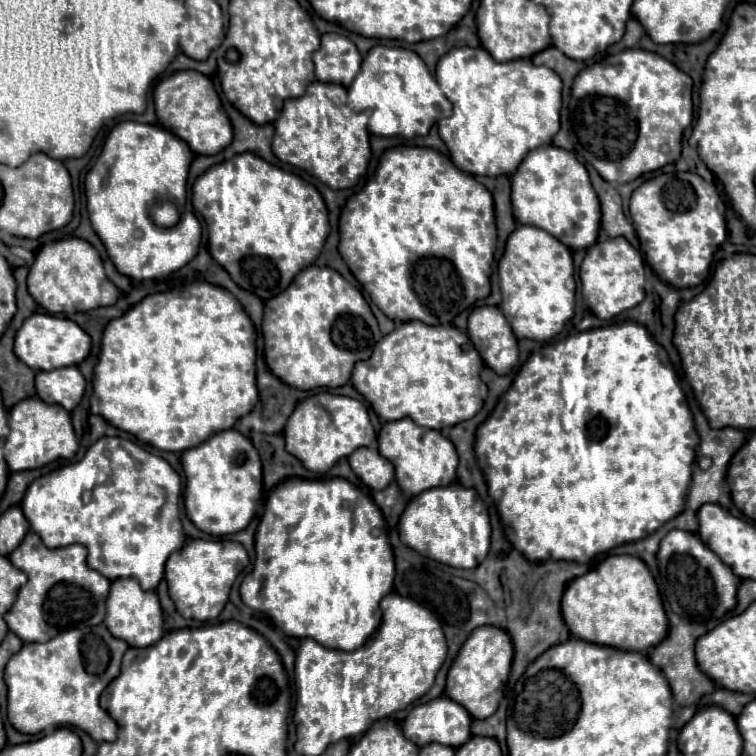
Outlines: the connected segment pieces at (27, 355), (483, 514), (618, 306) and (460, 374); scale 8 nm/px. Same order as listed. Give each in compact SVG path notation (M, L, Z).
M33 314L23 322L15 336L15 354L33 370L55 370L61 366L81 364L91 350L91 338L67 318L57 318L51 314Z
M461 484L425 490L411 498L399 520L399 538L405 546L453 568L479 566L489 552L489 536L489 514L481 498L473 488L463 488Z
M611 238L593 244L583 258L579 276L581 276L581 292L585 304L601 320L611 320L619 316L623 310L635 308L645 298L643 258L625 238Z
M411 320L383 336L369 360L357 362L351 384L371 404L377 416L387 422L411 418L417 426L445 430L473 418L481 410L481 368L483 360L465 332L453 324L427 326Z

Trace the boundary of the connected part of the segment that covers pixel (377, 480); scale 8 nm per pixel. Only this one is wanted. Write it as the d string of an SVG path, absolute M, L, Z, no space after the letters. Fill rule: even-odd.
M361 448L349 456L351 470L371 490L383 490L395 478L393 464L379 454L377 448Z

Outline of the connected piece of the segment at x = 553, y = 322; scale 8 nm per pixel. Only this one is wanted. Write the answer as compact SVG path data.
M519 224L515 232L509 236L503 258L499 260L499 286L503 294L503 302L499 308L505 314L517 338L549 340L555 334L559 334L575 314L575 278L571 250L541 228Z

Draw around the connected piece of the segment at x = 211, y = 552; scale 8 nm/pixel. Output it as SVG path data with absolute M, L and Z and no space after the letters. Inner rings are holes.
M189 540L181 550L173 552L165 566L169 596L183 618L213 620L221 614L229 600L231 586L239 572L249 564L247 552L239 542L231 540Z

